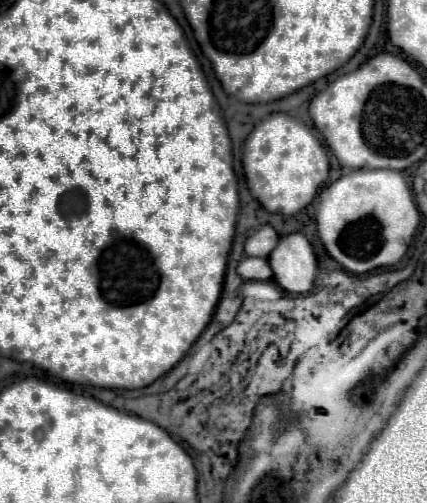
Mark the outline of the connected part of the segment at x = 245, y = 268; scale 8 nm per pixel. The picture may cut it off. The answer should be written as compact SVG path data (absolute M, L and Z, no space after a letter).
M243 257L243 259L239 261L237 273L239 273L245 281L249 281L249 279L269 281L269 279L273 277L271 267L269 267L269 261L267 261L267 259L261 259L261 257Z

